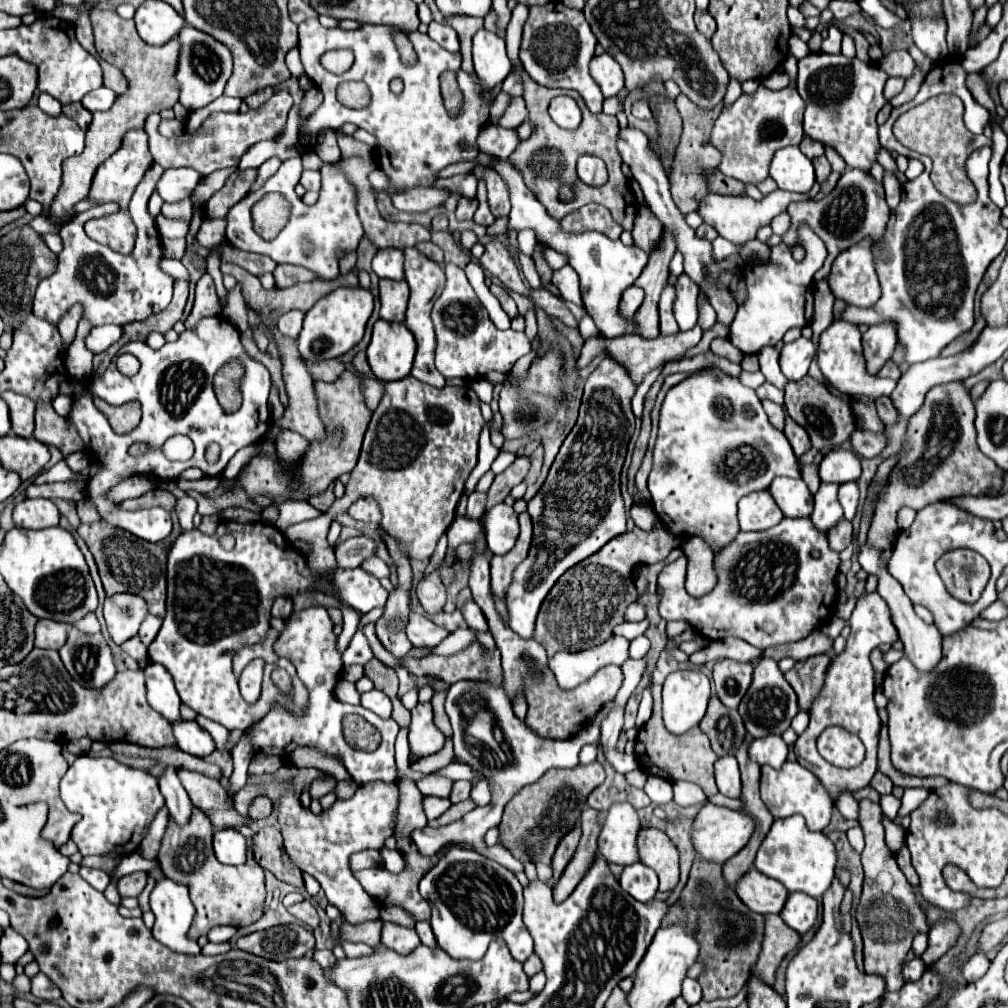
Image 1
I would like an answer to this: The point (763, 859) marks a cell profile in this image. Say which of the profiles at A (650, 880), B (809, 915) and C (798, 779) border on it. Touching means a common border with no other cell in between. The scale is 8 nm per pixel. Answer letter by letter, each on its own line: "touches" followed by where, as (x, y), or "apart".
A: apart
B: touches (804, 893)
C: touches (803, 820)

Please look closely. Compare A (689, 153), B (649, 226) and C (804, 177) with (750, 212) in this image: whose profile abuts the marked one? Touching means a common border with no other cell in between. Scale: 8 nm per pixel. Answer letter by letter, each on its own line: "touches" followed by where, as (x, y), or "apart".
A: touches (702, 202)
B: apart
C: touches (791, 191)

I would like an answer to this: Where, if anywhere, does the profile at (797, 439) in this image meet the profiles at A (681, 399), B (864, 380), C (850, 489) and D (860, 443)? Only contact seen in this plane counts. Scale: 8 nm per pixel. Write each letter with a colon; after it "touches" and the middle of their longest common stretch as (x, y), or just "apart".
A: touches (790, 444)
B: apart
C: apart
D: apart

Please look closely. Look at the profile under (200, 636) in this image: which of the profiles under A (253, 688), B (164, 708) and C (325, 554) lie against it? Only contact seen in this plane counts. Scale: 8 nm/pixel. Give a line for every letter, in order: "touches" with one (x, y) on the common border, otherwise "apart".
A: touches (242, 695)
B: touches (171, 676)
C: touches (312, 573)

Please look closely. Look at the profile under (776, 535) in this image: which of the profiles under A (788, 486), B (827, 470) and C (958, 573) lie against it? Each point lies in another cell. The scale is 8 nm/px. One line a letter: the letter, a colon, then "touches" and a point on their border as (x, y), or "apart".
A: touches (797, 517)
B: apart
C: apart

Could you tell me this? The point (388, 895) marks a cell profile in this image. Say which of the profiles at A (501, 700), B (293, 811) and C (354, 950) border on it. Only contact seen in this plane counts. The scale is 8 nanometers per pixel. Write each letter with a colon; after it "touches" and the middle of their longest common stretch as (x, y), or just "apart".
A: touches (422, 853)
B: touches (366, 891)
C: apart

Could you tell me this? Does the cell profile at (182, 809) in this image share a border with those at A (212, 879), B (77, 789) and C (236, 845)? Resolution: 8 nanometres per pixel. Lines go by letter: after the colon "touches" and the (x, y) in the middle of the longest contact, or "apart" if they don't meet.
A: touches (185, 823)
B: touches (160, 792)
C: apart

